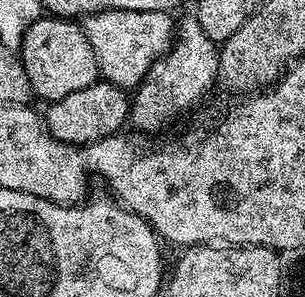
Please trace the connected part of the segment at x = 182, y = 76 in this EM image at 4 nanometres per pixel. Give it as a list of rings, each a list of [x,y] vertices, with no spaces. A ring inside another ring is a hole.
[[[194,16],[179,19],[174,30],[170,49],[158,58],[150,68],[134,94],[130,106],[130,122],[144,134],[156,134],[164,130],[175,118],[180,118],[191,106],[196,106],[217,85],[220,51],[217,43],[206,36],[202,24]]]

